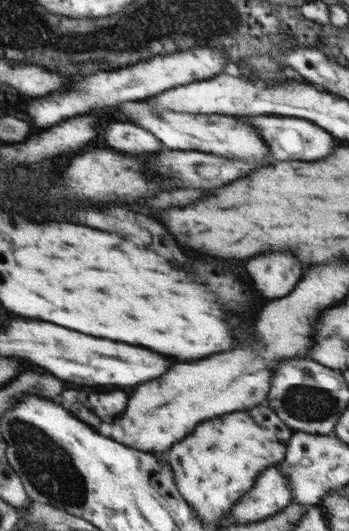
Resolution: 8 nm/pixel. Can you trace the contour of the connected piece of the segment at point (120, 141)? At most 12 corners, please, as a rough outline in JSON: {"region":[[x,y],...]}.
{"region":[[123,122],[103,126],[103,144],[133,154],[161,146],[149,132]]}

